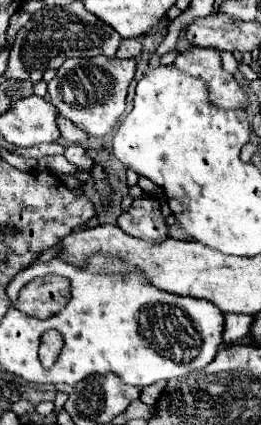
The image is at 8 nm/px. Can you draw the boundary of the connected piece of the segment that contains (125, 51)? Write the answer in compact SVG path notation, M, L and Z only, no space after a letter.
M123 39L117 49L119 59L133 59L139 53L141 53L141 39Z

